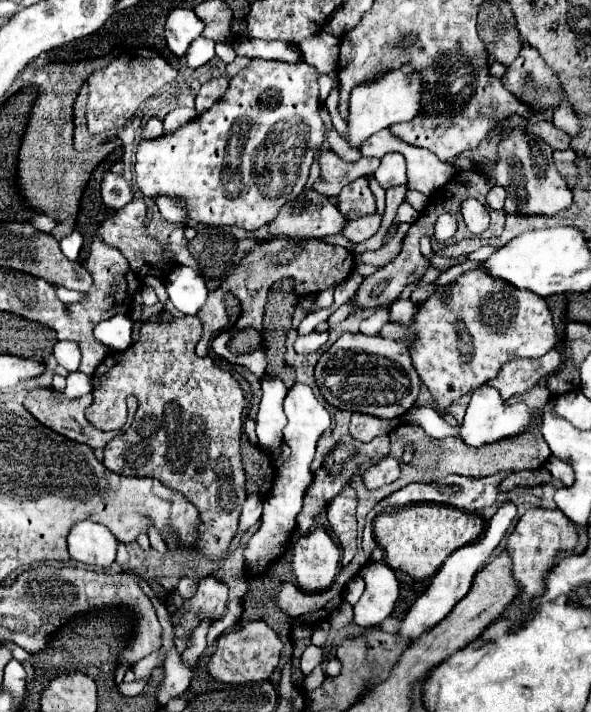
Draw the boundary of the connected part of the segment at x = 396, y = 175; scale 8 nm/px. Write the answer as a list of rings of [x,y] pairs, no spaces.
[[[390,152],[380,160],[380,168],[376,170],[376,180],[382,188],[392,188],[406,184],[406,162],[402,154]]]

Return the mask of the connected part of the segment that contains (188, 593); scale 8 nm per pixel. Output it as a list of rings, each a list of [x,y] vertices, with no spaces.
[[[182,578],[180,584],[178,584],[178,592],[180,592],[180,596],[186,598],[186,600],[190,600],[190,598],[196,594],[196,590],[198,590],[198,582],[194,582],[194,580],[190,580],[190,578]]]

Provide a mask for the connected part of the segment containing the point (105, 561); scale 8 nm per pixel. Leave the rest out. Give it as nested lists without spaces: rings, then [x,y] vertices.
[[[84,520],[74,524],[68,534],[68,550],[72,560],[92,566],[110,568],[116,560],[118,540],[98,522]]]

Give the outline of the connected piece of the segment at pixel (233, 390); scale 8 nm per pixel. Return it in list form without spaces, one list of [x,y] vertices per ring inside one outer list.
[[[182,316],[172,322],[142,324],[138,342],[125,351],[110,352],[96,368],[92,376],[94,400],[86,408],[86,418],[98,430],[116,430],[116,426],[124,426],[126,420],[126,398],[138,398],[140,406],[134,422],[124,434],[108,442],[104,448],[102,464],[116,474],[156,478],[172,490],[182,492],[186,500],[196,504],[200,510],[200,550],[208,558],[222,558],[238,532],[238,518],[246,500],[244,468],[240,460],[240,436],[244,430],[246,398],[240,382],[228,370],[218,368],[210,358],[196,356],[194,348],[200,336],[202,322],[198,316]]]

